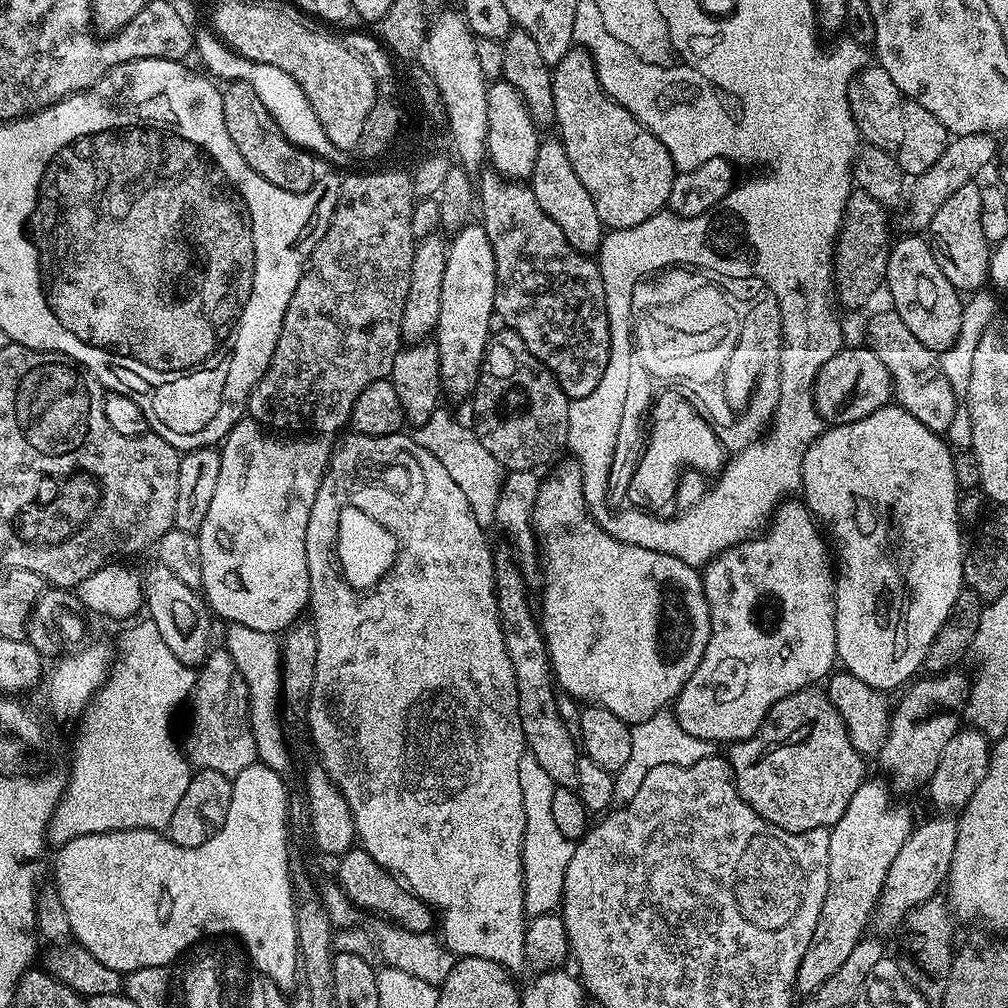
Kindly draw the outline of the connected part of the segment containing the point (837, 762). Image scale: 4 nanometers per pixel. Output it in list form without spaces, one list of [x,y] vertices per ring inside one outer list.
[[[819,687],[803,688],[778,702],[764,719],[764,725],[750,738],[737,740],[727,749],[726,759],[732,763],[736,789],[752,809],[766,822],[787,832],[805,832],[815,828],[831,829],[846,814],[854,790],[864,783],[865,757],[850,742],[850,734],[842,714],[830,702],[827,691]]]

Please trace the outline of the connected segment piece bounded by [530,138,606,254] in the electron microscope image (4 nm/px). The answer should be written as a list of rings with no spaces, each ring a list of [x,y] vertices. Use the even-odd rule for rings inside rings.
[[[559,138],[541,139],[538,146],[538,158],[534,158],[534,170],[530,177],[530,187],[534,198],[538,198],[538,206],[558,222],[558,230],[566,234],[566,242],[574,246],[574,250],[585,254],[599,253],[600,243],[606,235],[606,229],[598,218],[598,210],[594,207],[594,198],[590,198],[590,190],[578,182],[578,174],[574,174],[574,166],[570,166],[570,158]]]

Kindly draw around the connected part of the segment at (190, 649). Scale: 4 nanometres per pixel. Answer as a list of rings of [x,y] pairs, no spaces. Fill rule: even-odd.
[[[153,563],[153,568],[143,573],[144,603],[146,616],[158,626],[158,634],[162,634],[162,642],[185,666],[199,666],[204,663],[210,651],[208,635],[212,632],[213,617],[201,593],[195,588],[186,586],[178,577],[162,563]]]

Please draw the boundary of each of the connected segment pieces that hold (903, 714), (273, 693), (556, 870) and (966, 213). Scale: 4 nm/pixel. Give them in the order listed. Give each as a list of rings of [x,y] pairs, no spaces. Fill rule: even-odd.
[[[953,670],[923,677],[924,680],[917,679],[907,687],[908,692],[897,708],[895,705],[889,717],[887,740],[878,753],[881,766],[894,776],[894,788],[910,792],[927,785],[945,752],[946,744],[960,730],[970,682],[967,675],[959,672]]]
[[[228,624],[223,647],[227,648],[242,682],[248,691],[248,721],[254,734],[256,758],[259,763],[274,766],[281,776],[291,777],[291,760],[288,758],[288,744],[284,741],[284,728],[280,725],[280,704],[282,705],[282,669],[280,667],[281,641],[277,633],[250,630],[250,626]]]
[[[526,754],[518,762],[518,782],[522,782],[522,808],[526,814],[524,841],[522,842],[522,870],[524,871],[524,911],[529,917],[556,912],[564,899],[566,866],[570,866],[570,841],[562,838],[553,817],[554,790],[557,784],[538,764],[536,758]]]
[[[976,182],[958,186],[958,190],[954,190],[954,194],[950,194],[942,206],[938,206],[938,214],[934,214],[926,229],[934,258],[938,266],[942,266],[942,274],[946,274],[946,278],[961,294],[975,294],[989,283],[988,267],[992,252],[986,234],[982,234],[980,190],[981,185]]]

